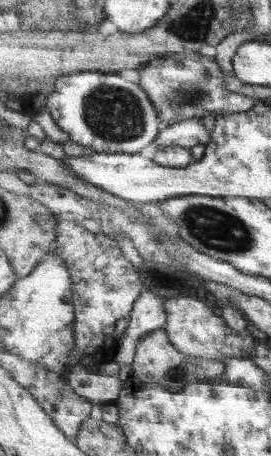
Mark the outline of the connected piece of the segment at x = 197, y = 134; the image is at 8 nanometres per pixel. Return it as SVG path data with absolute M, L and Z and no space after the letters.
M201 119L183 120L178 124L169 125L159 134L158 140L150 149L149 153L161 147L182 147L207 146L211 142L213 130L209 132L202 124Z

